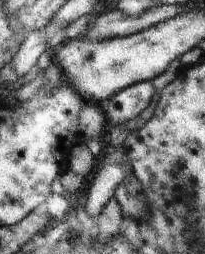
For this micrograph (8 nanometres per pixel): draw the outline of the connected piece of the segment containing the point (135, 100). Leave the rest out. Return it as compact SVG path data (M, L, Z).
M143 82L120 91L111 101L105 103L107 121L113 126L113 132L120 123L137 119L153 101L157 102L161 91L153 83Z

